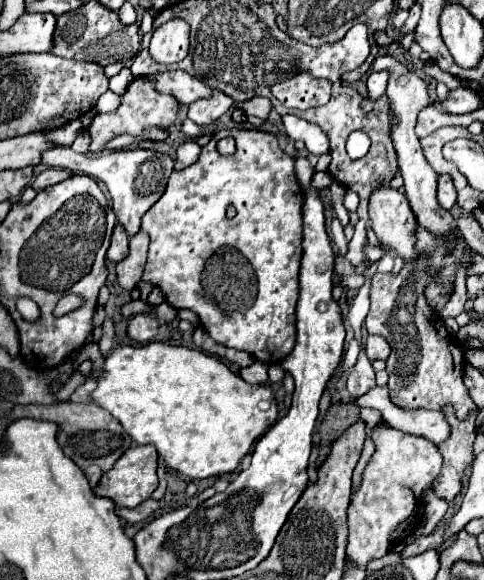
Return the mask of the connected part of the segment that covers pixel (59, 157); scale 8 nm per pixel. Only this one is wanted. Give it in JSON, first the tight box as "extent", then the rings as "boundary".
{"extent":[42,148,174,236],"boundary":[[[48,148],[42,154],[42,164],[50,168],[66,168],[70,172],[88,174],[96,180],[102,180],[112,196],[114,214],[124,226],[128,236],[134,236],[140,230],[140,218],[150,210],[150,206],[164,194],[166,182],[172,174],[174,160],[166,154],[152,150],[120,150],[120,152],[102,152],[100,156],[76,154],[72,148]]]}

